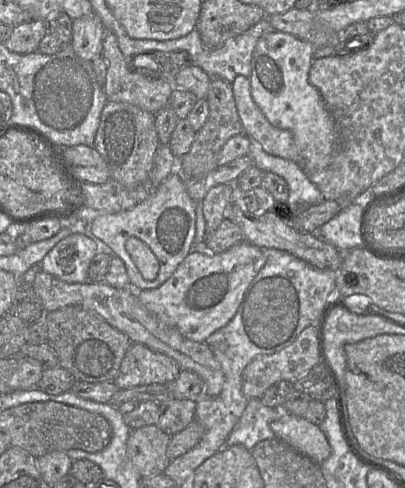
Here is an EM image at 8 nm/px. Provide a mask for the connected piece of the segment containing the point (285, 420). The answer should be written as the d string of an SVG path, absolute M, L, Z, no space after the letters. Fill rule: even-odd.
M285 413L280 419L272 422L270 428L276 438L318 464L331 454L331 446L319 425L308 421L304 416Z

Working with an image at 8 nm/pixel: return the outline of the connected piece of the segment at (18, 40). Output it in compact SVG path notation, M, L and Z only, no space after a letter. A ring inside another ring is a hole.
M28 20L15 26L10 38L4 44L11 52L31 54L38 51L40 41L47 33L46 20Z

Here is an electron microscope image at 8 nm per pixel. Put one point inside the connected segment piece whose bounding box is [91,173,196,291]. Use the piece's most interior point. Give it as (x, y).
(165, 222)

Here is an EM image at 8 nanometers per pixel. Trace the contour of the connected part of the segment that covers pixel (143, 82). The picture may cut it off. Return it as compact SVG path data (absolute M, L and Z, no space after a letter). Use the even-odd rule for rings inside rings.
M105 27L102 32L102 46L101 56L107 63L106 81L103 90L109 102L130 103L153 114L170 105L172 91L176 88L175 75L165 74L160 75L157 79L152 79L145 76L146 73L130 72L125 57L118 47L117 37L110 29Z

